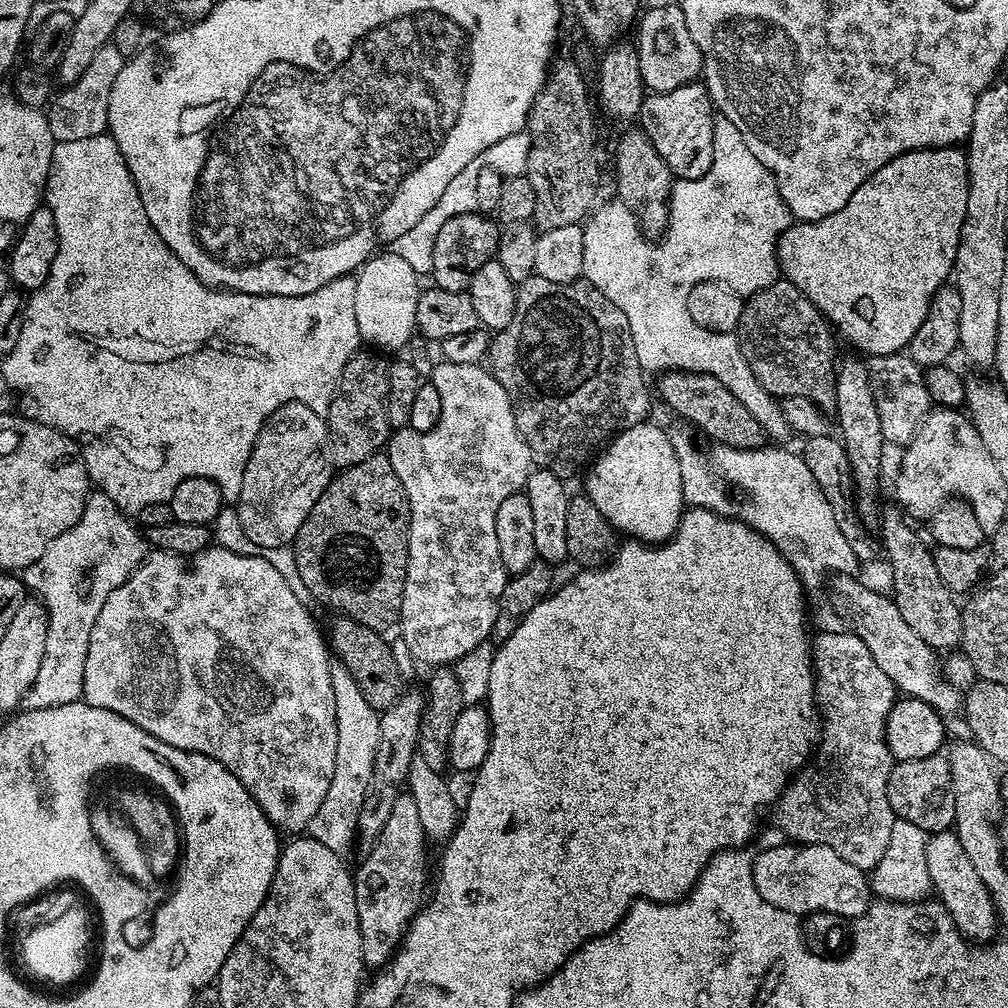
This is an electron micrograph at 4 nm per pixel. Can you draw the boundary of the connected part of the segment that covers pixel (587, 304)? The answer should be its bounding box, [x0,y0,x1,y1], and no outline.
[486,274,654,478]

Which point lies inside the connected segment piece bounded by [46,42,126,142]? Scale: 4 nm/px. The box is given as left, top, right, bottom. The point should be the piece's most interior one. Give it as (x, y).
(81, 111)

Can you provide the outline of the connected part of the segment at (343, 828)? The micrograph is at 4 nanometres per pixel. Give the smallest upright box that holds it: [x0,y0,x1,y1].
[310,663,380,854]

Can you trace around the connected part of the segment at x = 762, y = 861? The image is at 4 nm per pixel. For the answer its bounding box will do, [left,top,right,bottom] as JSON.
[752,843,870,918]

